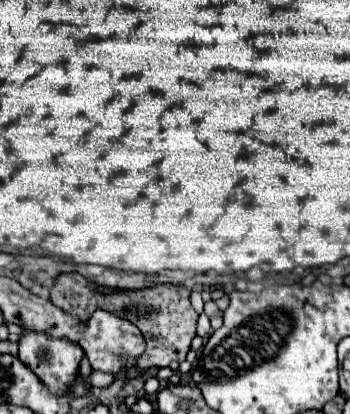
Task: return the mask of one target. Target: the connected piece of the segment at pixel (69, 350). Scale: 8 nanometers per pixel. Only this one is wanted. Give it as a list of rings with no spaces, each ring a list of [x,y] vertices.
[[[22,328],[18,358],[26,366],[30,366],[34,370],[34,374],[40,374],[42,382],[48,384],[54,394],[62,394],[64,390],[72,388],[72,382],[74,382],[74,376],[78,374],[78,366],[80,366],[82,356],[84,356],[84,352],[82,352],[80,344],[70,342],[68,338],[50,338],[44,332]]]

